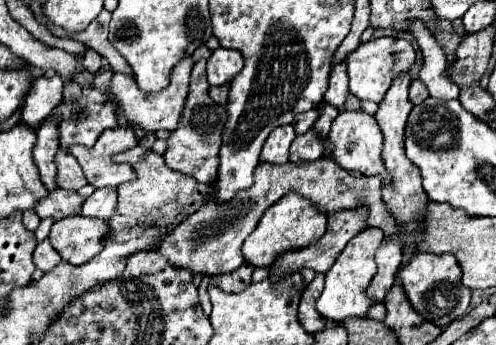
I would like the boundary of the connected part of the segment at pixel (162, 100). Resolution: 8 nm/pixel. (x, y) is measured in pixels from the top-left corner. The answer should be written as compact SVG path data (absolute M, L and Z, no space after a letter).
M185 57L183 61L177 63L175 71L171 73L171 85L165 87L163 91L157 93L143 93L133 75L123 75L123 73L115 73L111 79L111 93L115 95L119 107L123 107L125 117L133 123L143 127L145 131L159 131L159 129L169 129L175 131L179 125L179 117L183 113L183 105L185 105L185 97L187 97L187 89L189 89L189 75L193 69L193 59Z

